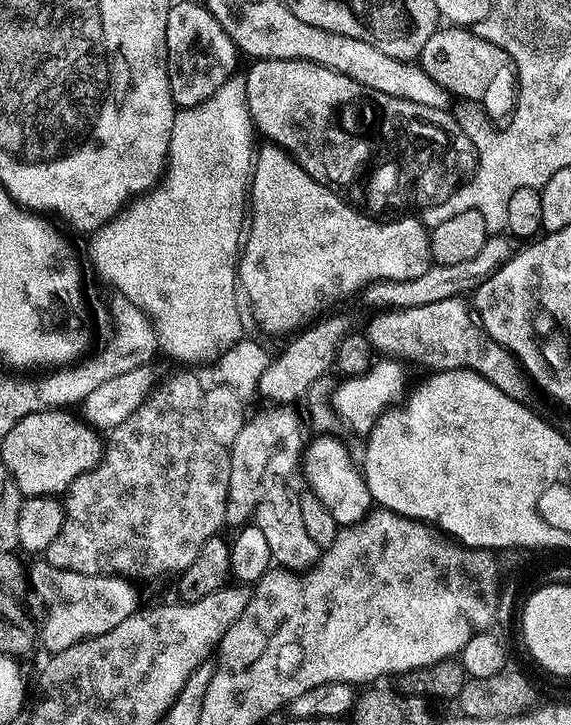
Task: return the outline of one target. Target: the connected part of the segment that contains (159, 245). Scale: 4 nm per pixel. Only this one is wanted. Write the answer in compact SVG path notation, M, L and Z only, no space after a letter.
M234 74L231 79L216 91L215 95L206 102L194 108L182 108L177 111L174 118L174 130L170 134L168 147L168 166L166 175L151 192L135 199L123 212L115 217L109 224L104 224L98 231L91 233L88 244L88 260L92 268L108 284L116 287L119 295L125 296L134 306L143 308L148 313L152 324L156 327L156 339L162 352L173 356L176 360L186 360L187 365L192 363L216 361L219 356L238 343L245 335L244 320L240 317L240 308L236 305L236 292L238 296L238 265L242 251L242 237L246 232L246 205L250 200L250 181L252 179L252 165L254 163L254 147L252 148L254 129L250 110L246 103L246 82L244 76Z

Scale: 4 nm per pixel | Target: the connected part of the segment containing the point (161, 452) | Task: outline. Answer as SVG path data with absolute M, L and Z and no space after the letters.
M186 371L189 372L180 372L177 376L170 377L165 384L163 381L149 396L148 401L142 406L138 406L138 410L134 410L134 414L130 414L130 418L126 418L126 422L111 429L112 442L110 440L107 443L103 460L95 468L91 468L89 472L78 477L67 489L62 500L64 506L62 530L58 530L58 538L54 538L54 542L50 542L46 553L46 559L50 566L87 576L118 576L123 578L137 576L140 580L156 580L159 576L176 578L186 570L186 566L190 566L190 562L194 562L194 558L198 558L198 550L202 550L202 542L206 542L206 538L217 535L225 527L224 519L226 518L226 502L230 490L232 457L226 445L216 441L210 435L210 429L206 427L206 418L202 418L204 389L199 386L195 371Z

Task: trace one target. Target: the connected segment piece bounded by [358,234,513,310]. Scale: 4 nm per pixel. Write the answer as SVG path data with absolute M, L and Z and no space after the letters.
M504 234L489 235L486 246L470 262L458 262L454 266L442 266L433 263L426 274L418 274L418 278L406 278L405 280L376 280L360 289L358 299L368 310L387 310L389 308L409 308L410 306L430 306L430 302L446 302L446 298L460 298L472 289L480 281L484 280L491 272L503 268L512 256L513 241Z

